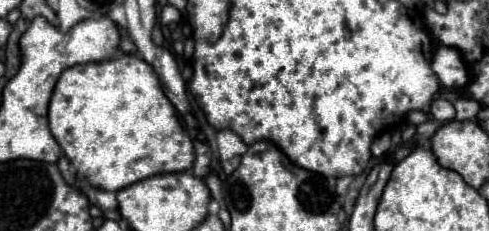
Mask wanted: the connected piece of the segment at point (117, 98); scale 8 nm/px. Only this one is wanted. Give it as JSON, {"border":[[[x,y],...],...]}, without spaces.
{"border":[[[134,54],[64,70],[50,100],[48,120],[76,172],[102,190],[118,192],[154,174],[184,172],[196,158],[192,136],[164,96],[154,68]]]}

